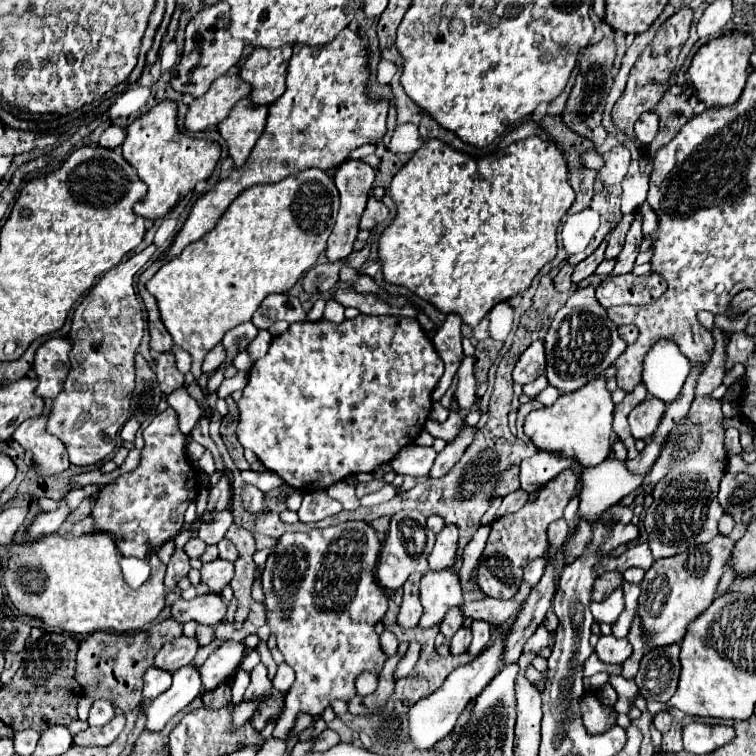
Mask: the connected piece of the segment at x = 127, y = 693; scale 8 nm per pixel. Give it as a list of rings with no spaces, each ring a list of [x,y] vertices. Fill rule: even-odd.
[[[172,619],[160,621],[146,631],[138,631],[136,635],[110,635],[106,631],[86,637],[80,643],[76,655],[76,681],[82,691],[90,699],[106,699],[118,711],[126,713],[142,705],[142,677],[152,667],[152,659],[160,651],[160,647],[182,635],[182,625],[172,623]]]

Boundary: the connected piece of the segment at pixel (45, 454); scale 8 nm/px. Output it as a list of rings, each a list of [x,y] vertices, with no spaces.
[[[44,415],[28,419],[16,429],[12,439],[32,453],[32,465],[38,473],[56,475],[66,471],[70,467],[70,461],[64,443],[54,435],[48,435],[44,423],[46,423]]]

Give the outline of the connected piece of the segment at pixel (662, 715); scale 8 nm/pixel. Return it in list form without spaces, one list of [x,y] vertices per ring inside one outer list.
[[[660,711],[658,715],[654,715],[654,727],[660,731],[660,733],[666,733],[672,725],[672,717],[668,711]]]

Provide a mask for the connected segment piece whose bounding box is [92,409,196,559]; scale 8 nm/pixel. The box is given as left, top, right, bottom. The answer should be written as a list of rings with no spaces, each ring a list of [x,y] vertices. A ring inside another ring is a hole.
[[[174,409],[160,413],[144,429],[146,447],[136,471],[120,475],[116,481],[100,489],[92,519],[94,529],[110,533],[124,557],[144,559],[162,543],[174,539],[184,527],[184,511],[196,497],[194,471],[186,457],[186,435],[178,429],[178,415]]]

